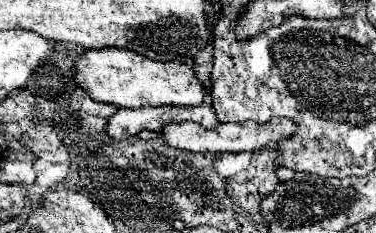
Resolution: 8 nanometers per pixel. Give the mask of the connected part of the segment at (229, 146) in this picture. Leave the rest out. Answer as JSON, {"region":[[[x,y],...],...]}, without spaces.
{"region":[[[275,117],[269,123],[255,123],[255,121],[247,121],[247,123],[221,123],[213,129],[205,129],[203,125],[197,125],[193,121],[185,121],[185,123],[171,123],[163,127],[163,137],[169,145],[179,147],[179,149],[189,149],[189,151],[201,151],[201,153],[241,153],[241,151],[261,151],[263,147],[271,147],[277,145],[279,141],[283,141],[283,137],[291,137],[291,133],[295,133],[295,129],[299,129],[299,125],[295,125],[295,121],[287,119],[287,117]]]}

